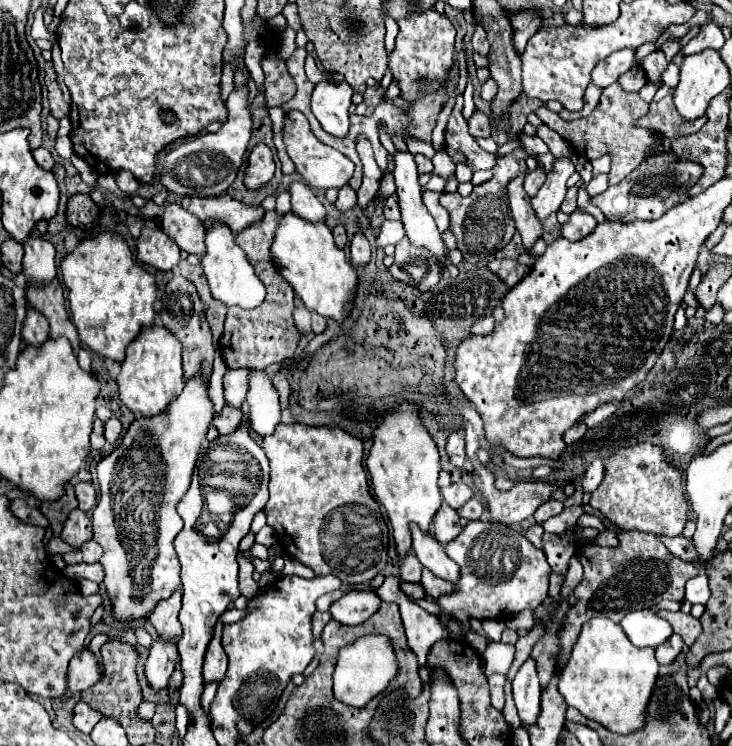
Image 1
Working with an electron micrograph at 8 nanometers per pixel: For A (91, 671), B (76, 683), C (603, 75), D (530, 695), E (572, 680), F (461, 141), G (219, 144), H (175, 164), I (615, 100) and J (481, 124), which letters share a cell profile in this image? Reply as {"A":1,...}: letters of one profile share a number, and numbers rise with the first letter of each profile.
{"A":1,"B":1,"C":2,"D":3,"E":4,"F":5,"G":6,"H":6,"I":7,"J":8}

